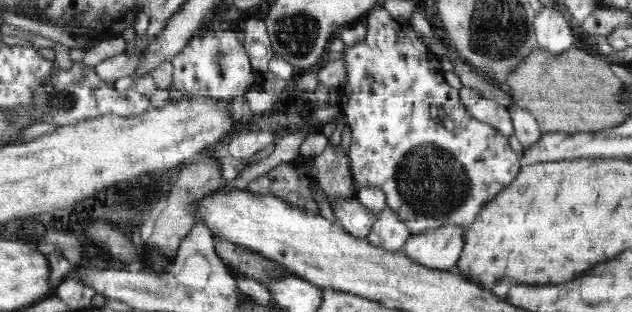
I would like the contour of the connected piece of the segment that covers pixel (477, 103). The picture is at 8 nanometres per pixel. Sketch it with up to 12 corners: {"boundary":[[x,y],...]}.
{"boundary":[[460,88],[459,99],[478,120],[507,137],[513,134],[508,107]]}

